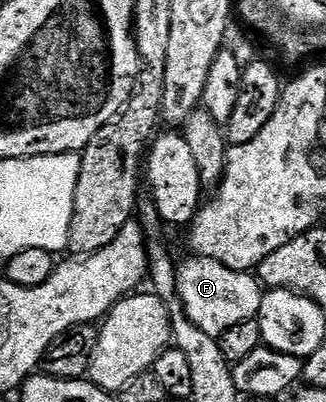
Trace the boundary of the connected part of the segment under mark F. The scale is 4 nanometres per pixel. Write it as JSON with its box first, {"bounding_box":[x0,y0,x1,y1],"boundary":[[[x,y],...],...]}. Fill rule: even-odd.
{"bounding_box":[177,255,263,338],"boundary":[[[189,255],[185,262],[178,264],[177,289],[179,299],[182,300],[186,315],[195,327],[206,333],[207,336],[218,338],[227,327],[235,327],[235,323],[254,320],[261,306],[263,286],[252,272],[232,269],[215,259],[207,259],[196,255]]]}

